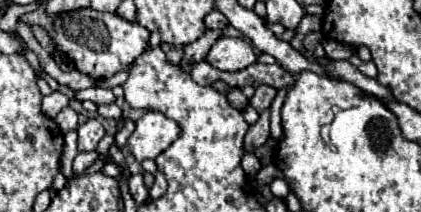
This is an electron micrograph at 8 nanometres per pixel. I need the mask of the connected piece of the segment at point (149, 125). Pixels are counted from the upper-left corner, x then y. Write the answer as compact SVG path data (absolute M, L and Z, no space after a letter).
M148 110L138 122L136 130L128 140L128 148L138 162L146 158L156 158L180 136L178 122L170 120L162 112Z

